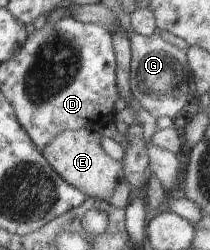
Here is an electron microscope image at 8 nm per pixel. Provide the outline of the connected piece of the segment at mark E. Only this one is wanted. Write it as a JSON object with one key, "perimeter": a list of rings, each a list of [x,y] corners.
{"perimeter":[[[99,129],[66,130],[58,134],[46,147],[41,149],[48,165],[72,187],[98,201],[109,203],[117,208],[128,207],[133,189],[125,179],[123,163],[111,158],[100,144]]]}

